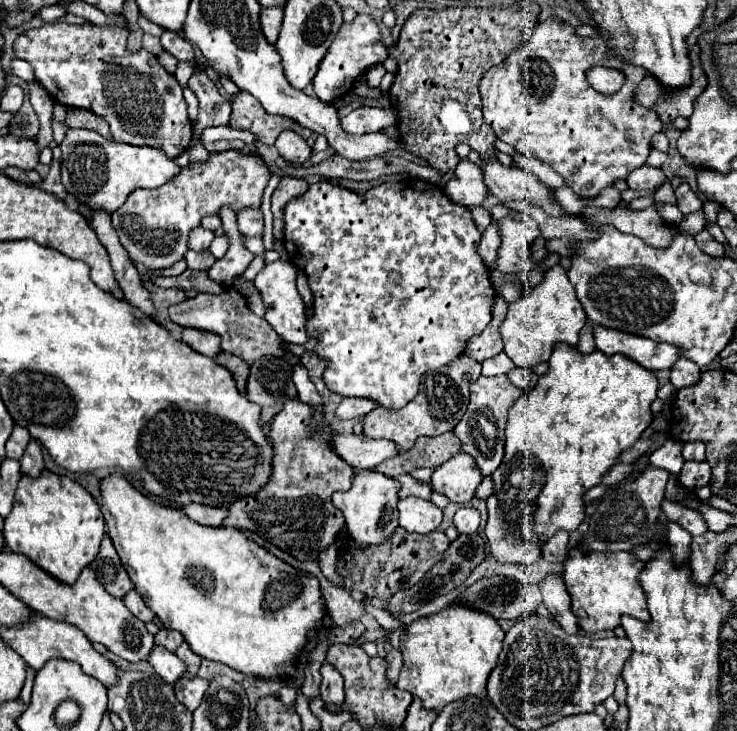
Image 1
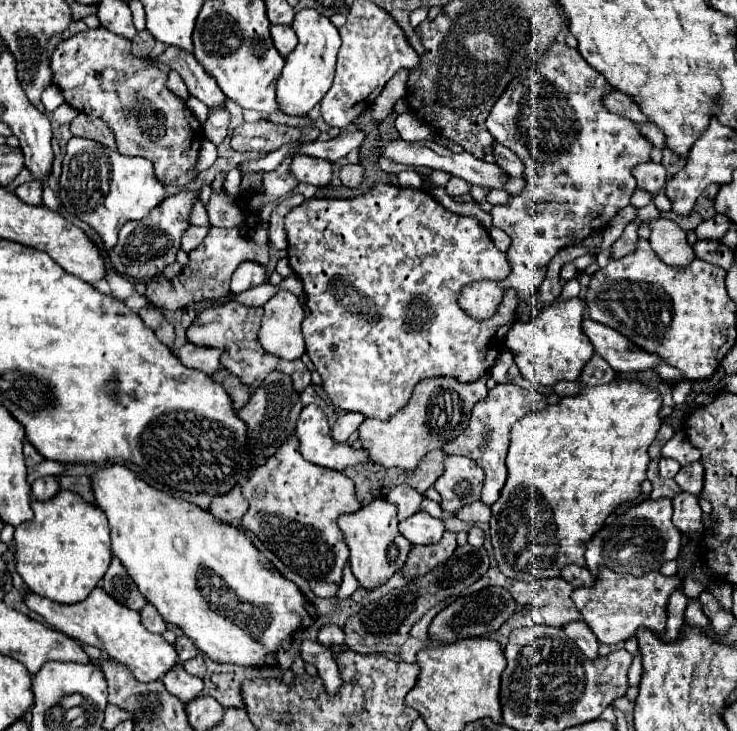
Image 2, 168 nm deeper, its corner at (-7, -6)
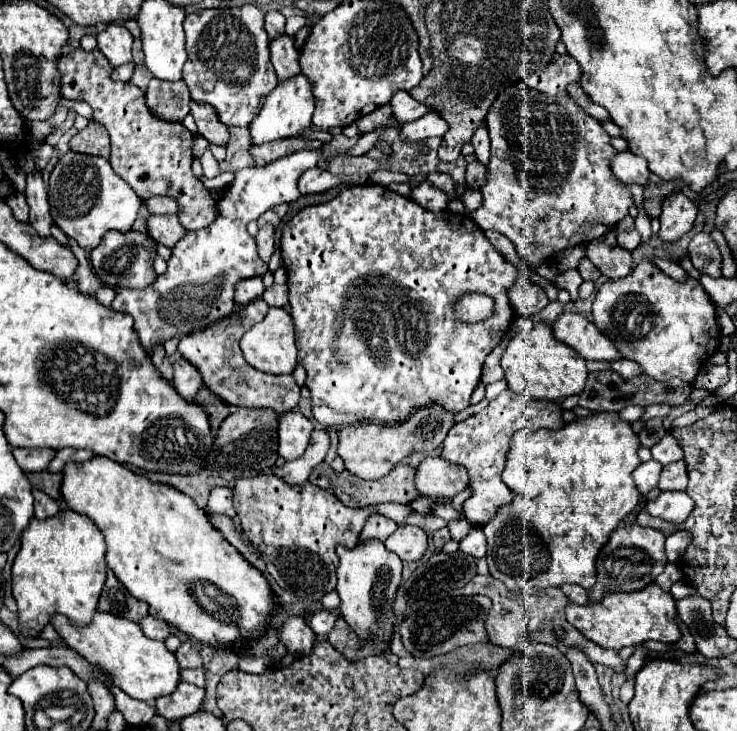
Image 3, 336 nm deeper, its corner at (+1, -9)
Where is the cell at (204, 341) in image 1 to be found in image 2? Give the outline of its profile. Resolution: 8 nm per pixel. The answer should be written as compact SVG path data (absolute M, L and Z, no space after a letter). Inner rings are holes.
M186 343L182 349L176 351L176 355L182 361L182 365L190 369L198 369L206 375L212 375L220 369L220 351L214 351L210 347L198 347Z

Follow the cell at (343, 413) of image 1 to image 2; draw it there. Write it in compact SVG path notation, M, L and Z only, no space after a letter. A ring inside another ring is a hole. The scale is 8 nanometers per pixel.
M342 413L342 415L338 417L338 421L332 425L332 431L330 431L332 439L334 439L336 443L346 443L348 437L360 427L362 419L364 419L364 417L358 415L358 413Z

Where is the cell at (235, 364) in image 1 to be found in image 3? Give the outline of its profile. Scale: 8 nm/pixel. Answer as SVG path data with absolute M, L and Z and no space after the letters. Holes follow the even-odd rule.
M202 386L198 390L198 394L194 396L194 402L202 404L204 410L208 412L212 430L218 430L220 424L222 424L222 420L234 410L232 406L226 406L226 402L222 402L222 398L214 398L214 394L210 394L210 390L206 390L206 386Z

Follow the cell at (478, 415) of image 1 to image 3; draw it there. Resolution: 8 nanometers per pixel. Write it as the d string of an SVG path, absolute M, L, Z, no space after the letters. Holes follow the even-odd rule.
M504 390L494 400L490 400L490 404L484 410L466 418L464 422L458 422L448 432L440 456L454 464L464 464L470 472L472 496L464 502L464 512L474 526L484 526L500 506L512 500L512 492L506 488L506 484L500 478L512 434L522 428L558 430L562 424L564 422L558 402L534 402L522 394L514 394L514 390Z

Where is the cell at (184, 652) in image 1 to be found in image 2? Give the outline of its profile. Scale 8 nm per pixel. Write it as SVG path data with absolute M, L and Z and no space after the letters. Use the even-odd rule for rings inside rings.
M198 653L196 659L186 661L186 663L184 663L184 669L186 669L190 675L196 675L196 677L202 679L202 677L206 675L206 665L204 665L204 661L202 661L202 653Z

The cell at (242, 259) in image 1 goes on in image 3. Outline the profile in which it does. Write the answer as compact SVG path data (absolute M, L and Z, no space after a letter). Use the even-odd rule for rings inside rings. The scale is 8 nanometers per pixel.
M248 278L246 282L238 282L236 292L234 292L234 300L236 300L236 304L244 306L244 304L260 298L262 292L264 292L262 278Z

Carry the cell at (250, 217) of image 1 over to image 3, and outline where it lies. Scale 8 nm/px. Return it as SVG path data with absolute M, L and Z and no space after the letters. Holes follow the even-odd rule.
M82 46L76 48L72 54L66 54L62 60L58 60L60 66L60 92L64 98L68 100L82 100L86 104L92 106L94 110L94 120L100 122L108 134L110 134L110 142L112 142L112 154L110 154L110 164L116 170L118 176L122 176L140 198L152 198L152 196L172 196L178 200L180 204L180 222L186 230L202 230L206 226L210 226L210 222L214 222L216 218L216 200L212 198L212 194L208 192L208 188L194 178L192 174L192 132L182 124L182 122L168 122L162 120L158 116L154 116L148 106L146 106L146 94L130 84L130 82L116 82L112 80L112 70L110 62L106 62L106 56L100 50L92 50L86 52Z

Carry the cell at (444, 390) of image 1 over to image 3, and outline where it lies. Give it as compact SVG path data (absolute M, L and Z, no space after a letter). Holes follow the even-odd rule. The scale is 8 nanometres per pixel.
M430 404L414 410L406 420L398 424L358 424L358 426L346 426L338 432L338 456L342 456L346 470L356 474L364 480L378 480L386 476L398 462L402 462L406 456L414 452L434 452L450 432L450 428L456 424L456 414L446 410L444 406Z

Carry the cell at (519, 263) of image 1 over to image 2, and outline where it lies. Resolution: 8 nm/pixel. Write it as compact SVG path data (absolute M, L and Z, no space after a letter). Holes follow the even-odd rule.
M554 43L554 47L550 47L542 63L538 65L536 75L522 75L522 79L514 79L506 93L494 103L486 119L486 127L490 129L494 139L512 149L526 165L526 189L520 195L510 195L508 203L494 205L490 211L492 225L506 231L512 239L512 245L506 253L512 265L512 273L504 281L504 285L518 291L518 319L528 311L530 303L534 301L532 295L546 277L548 261L560 249L580 243L590 233L604 231L614 215L630 203L630 197L636 191L632 167L650 161L652 145L638 133L636 123L630 123L628 119L606 111L606 107L600 107L602 95L606 95L606 91L612 91L612 87L582 59L578 49L572 49L564 43Z

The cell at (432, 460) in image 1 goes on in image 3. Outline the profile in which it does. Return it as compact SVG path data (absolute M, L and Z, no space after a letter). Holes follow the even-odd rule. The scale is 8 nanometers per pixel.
M322 462L318 464L310 478L308 478L312 484L320 486L320 488L326 488L330 490L332 494L336 494L340 498L342 504L350 506L350 508L366 508L366 506L372 506L372 504L380 504L380 502L400 502L400 504L410 504L414 502L414 498L418 498L418 488L414 486L414 480L416 480L416 468L408 466L408 464L398 464L388 476L380 478L380 480L362 480L354 474L350 474L348 470L342 470L342 472L336 472L330 464Z

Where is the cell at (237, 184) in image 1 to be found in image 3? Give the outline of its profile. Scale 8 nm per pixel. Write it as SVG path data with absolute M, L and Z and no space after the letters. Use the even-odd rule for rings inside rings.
M110 230L110 234L106 234L106 238L102 238L102 242L92 250L90 254L90 262L94 272L98 274L98 278L102 280L102 284L112 286L112 288L146 288L156 280L156 272L152 268L154 258L158 256L156 252L156 244L154 238L150 238L148 232L136 232L136 230L128 230L126 234L118 232L118 230Z

